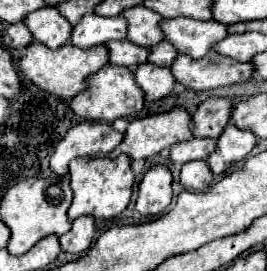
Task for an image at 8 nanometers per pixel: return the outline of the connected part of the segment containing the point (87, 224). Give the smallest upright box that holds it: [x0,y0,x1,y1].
[61,216,95,254]

